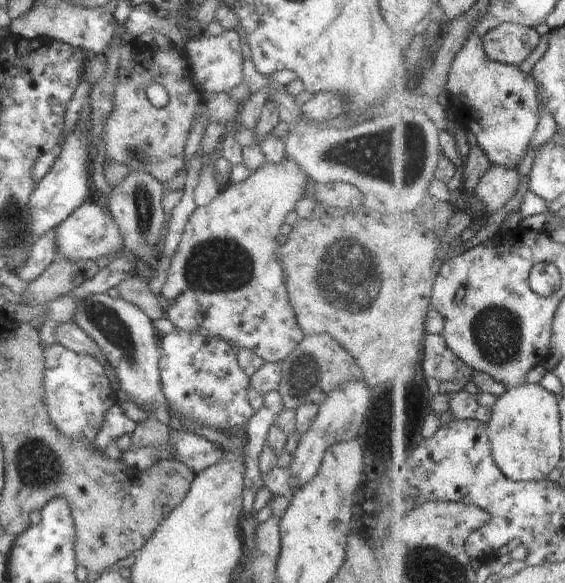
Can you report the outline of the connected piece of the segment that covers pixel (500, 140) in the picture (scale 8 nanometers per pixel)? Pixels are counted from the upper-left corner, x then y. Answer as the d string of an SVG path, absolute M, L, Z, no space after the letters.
M472 35L453 63L448 84L463 84L463 98L469 102L477 100L476 123L469 126L493 164L522 171L527 169L532 151L525 154L525 149L541 120L541 102L537 98L538 80L517 65L493 60L486 52L484 38Z

